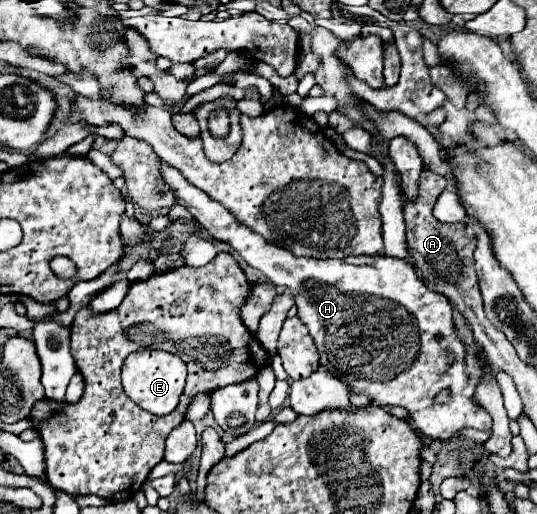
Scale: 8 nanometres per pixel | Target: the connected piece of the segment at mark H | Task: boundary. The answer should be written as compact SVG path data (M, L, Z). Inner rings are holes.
M162 161L162 177L168 181L168 185L174 189L180 205L188 207L196 221L214 237L216 241L228 243L250 267L262 271L274 285L282 285L292 289L292 295L296 297L298 305L298 317L308 325L310 335L320 351L320 365L328 367L332 363L332 371L342 377L350 391L370 395L374 403L380 407L400 405L410 411L410 417L414 421L414 427L422 431L424 435L446 441L450 439L458 429L472 427L480 431L488 431L492 427L492 417L488 417L488 411L474 405L472 399L462 395L462 389L470 383L470 377L466 375L466 349L458 341L454 323L452 323L452 305L440 293L434 293L426 289L426 285L418 279L412 265L408 265L404 259L394 257L346 257L346 259L308 259L308 257L294 257L288 249L268 243L264 237L236 221L236 217L218 201L212 201L204 191L190 185L182 173L178 173L174 167ZM448 353L454 355L452 361L448 361ZM442 389L450 389L450 403L440 405L436 403L436 395Z

